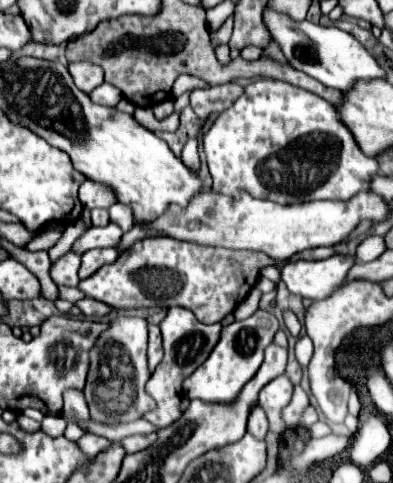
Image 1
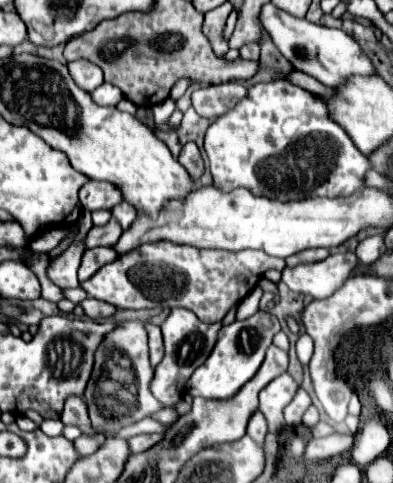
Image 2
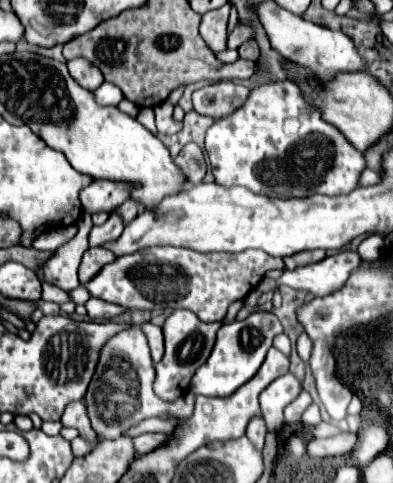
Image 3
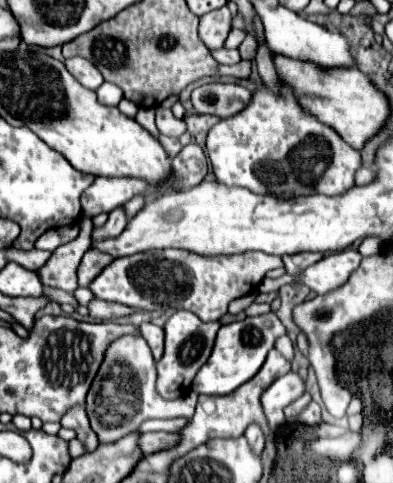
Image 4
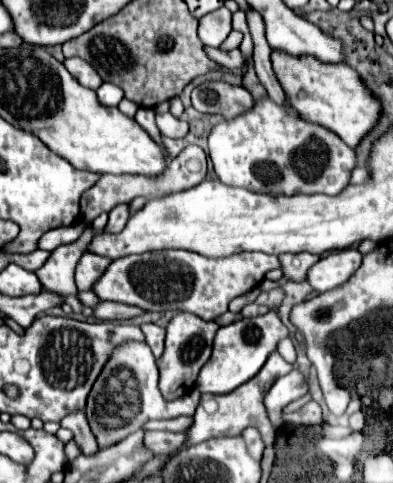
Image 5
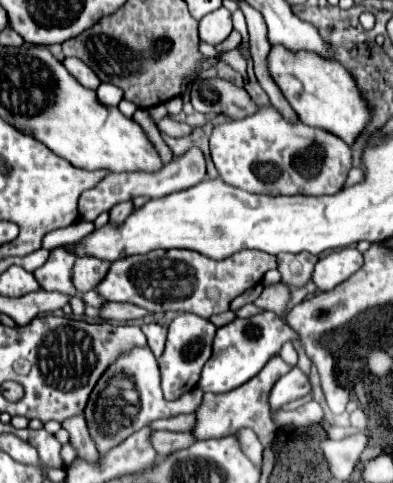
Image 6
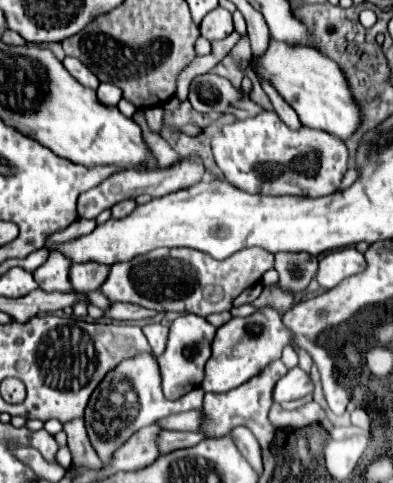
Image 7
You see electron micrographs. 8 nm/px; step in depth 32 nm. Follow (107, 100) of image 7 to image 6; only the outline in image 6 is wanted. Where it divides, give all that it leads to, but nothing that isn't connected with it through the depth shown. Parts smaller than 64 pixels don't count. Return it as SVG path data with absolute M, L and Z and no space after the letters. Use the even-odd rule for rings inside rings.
M100 84L100 88L96 90L98 92L98 100L104 104L104 106L118 106L118 102L124 98L122 96L122 90L116 88L114 84Z

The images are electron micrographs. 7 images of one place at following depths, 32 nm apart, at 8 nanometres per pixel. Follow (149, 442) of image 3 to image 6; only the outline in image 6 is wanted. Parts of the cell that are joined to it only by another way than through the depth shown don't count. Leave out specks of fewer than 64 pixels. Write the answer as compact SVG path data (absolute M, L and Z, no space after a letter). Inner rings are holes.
M152 432L150 434L150 444L154 446L158 458L166 458L182 448L188 448L192 444L192 434L190 432Z

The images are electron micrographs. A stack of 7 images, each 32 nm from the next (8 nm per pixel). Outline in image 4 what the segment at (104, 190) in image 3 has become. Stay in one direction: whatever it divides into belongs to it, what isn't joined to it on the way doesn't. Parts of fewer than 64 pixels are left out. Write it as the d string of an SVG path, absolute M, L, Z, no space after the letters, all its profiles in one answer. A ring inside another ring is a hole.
M94 180L82 194L82 210L86 216L96 216L102 212L112 212L122 206L126 200L144 192L144 180Z

